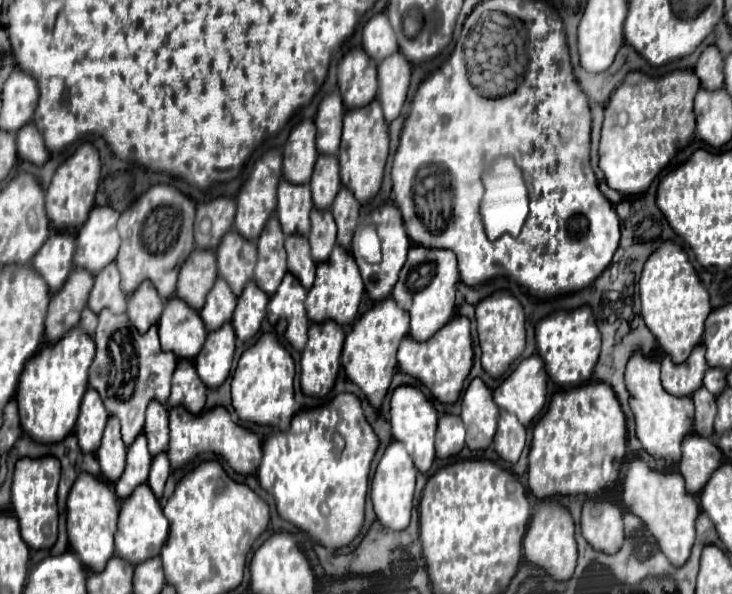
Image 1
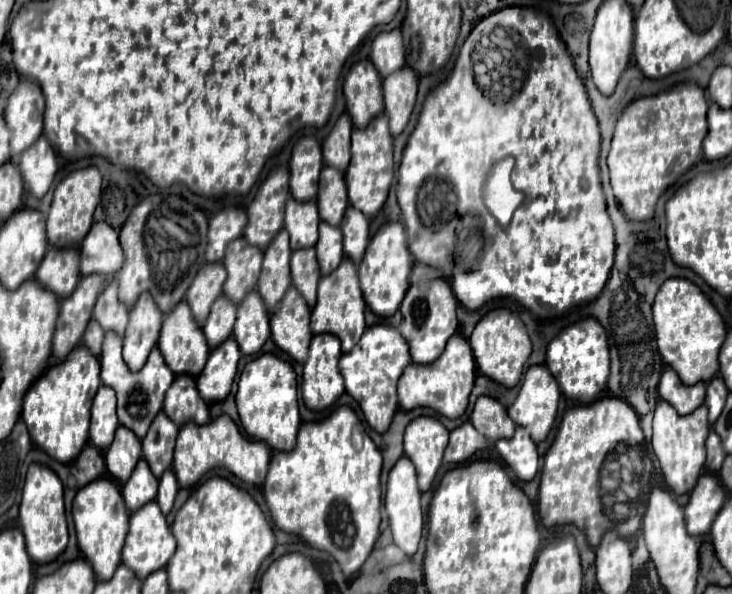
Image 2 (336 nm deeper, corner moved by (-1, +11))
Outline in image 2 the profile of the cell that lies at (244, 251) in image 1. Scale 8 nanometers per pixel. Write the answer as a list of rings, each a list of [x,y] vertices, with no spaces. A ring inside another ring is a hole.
[[[243,236],[235,238],[225,252],[223,266],[227,268],[227,280],[223,284],[223,294],[235,304],[243,300],[247,292],[251,292],[257,284],[263,262],[263,250],[249,244]]]

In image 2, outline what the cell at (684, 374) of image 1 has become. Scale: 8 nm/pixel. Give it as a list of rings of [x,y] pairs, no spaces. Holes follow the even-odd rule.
[[[667,368],[661,376],[659,382],[659,396],[663,400],[667,400],[677,412],[693,412],[695,408],[699,408],[699,404],[703,404],[705,400],[705,382],[687,386],[681,382],[681,378],[677,376],[677,372],[673,368]]]

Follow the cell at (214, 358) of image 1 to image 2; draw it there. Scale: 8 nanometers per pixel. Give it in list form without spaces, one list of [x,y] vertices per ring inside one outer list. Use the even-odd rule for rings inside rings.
[[[227,338],[223,344],[209,352],[207,364],[197,376],[197,388],[203,400],[217,402],[229,394],[233,378],[237,374],[239,358],[241,350],[235,344],[235,338]]]

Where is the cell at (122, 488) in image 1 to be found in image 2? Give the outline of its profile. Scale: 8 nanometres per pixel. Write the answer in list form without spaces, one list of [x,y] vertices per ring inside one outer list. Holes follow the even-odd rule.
[[[141,458],[139,464],[135,466],[131,478],[121,486],[121,492],[123,492],[127,508],[131,512],[135,512],[143,504],[147,504],[147,500],[155,500],[157,484],[159,484],[159,480],[153,476],[147,460]]]

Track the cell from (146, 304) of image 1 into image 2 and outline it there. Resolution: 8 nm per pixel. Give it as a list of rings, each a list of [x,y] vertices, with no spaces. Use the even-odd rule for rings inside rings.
[[[143,292],[129,310],[129,324],[123,336],[123,358],[131,370],[139,370],[145,364],[151,348],[157,344],[161,322],[163,314],[153,296]]]

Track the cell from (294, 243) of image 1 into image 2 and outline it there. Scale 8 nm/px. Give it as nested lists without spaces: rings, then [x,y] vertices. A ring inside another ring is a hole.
[[[299,248],[291,254],[291,280],[293,286],[307,300],[309,308],[315,306],[315,292],[321,272],[315,258],[315,248]]]

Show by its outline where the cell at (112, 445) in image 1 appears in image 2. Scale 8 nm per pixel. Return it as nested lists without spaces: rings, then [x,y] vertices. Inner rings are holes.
[[[119,426],[115,432],[113,444],[105,452],[107,470],[119,484],[127,482],[127,476],[131,476],[131,468],[141,458],[141,440],[125,426]]]

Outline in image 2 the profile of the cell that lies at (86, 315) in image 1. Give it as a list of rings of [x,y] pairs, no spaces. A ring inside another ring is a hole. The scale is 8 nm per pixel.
[[[89,320],[87,330],[85,330],[85,334],[83,334],[83,344],[85,344],[95,356],[99,356],[103,336],[105,336],[105,330],[103,330],[95,320]]]

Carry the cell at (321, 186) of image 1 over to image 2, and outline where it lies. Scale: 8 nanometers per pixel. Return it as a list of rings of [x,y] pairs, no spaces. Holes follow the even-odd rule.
[[[325,166],[319,180],[319,194],[317,194],[319,216],[327,224],[339,224],[343,212],[347,208],[347,184],[345,174],[337,168]]]

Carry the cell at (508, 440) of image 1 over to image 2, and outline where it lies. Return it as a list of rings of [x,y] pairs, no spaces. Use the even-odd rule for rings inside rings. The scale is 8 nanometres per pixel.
[[[517,426],[513,438],[499,440],[495,448],[501,454],[501,458],[515,470],[517,478],[533,480],[533,476],[539,470],[539,454],[527,428]]]

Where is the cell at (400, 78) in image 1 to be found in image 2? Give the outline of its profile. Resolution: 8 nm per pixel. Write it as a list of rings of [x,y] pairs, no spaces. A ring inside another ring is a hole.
[[[403,66],[383,78],[385,112],[391,124],[391,136],[401,134],[409,122],[417,96],[417,80],[417,74],[409,66]]]

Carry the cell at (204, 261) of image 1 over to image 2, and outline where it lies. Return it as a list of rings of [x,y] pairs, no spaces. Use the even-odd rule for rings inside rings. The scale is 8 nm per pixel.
[[[221,262],[203,264],[199,268],[199,272],[195,274],[195,280],[193,280],[191,288],[187,290],[185,298],[191,304],[191,312],[193,312],[195,320],[199,320],[201,326],[203,326],[203,320],[207,320],[207,316],[209,316],[211,304],[223,292],[221,288],[223,288],[225,278],[227,278],[227,272]]]

